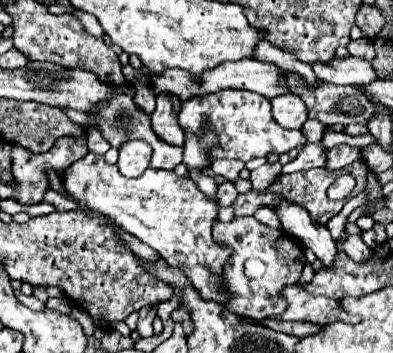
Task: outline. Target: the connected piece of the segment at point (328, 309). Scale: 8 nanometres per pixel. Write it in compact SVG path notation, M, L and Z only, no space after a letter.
M289 285L279 291L279 297L287 303L287 309L277 315L277 321L303 321L325 325L331 321L349 321L349 315L341 311L339 301L329 297L315 297L303 291L299 285Z

